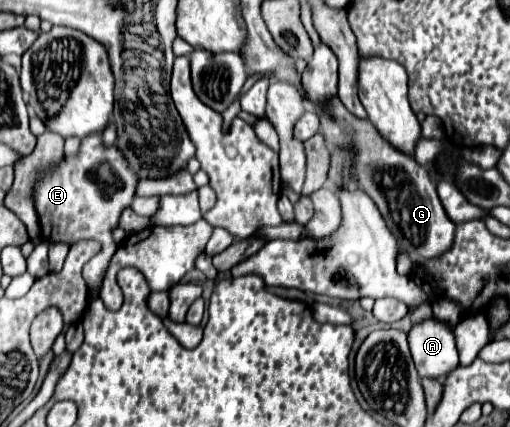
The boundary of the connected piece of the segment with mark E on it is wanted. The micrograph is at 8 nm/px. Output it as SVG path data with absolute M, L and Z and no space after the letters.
M100 135L86 137L80 145L78 157L62 159L56 171L36 183L34 201L44 241L62 241L72 245L80 239L96 239L102 243L102 261L108 265L118 247L110 231L118 225L120 211L130 207L136 181L136 175L128 169L116 145L104 147Z

